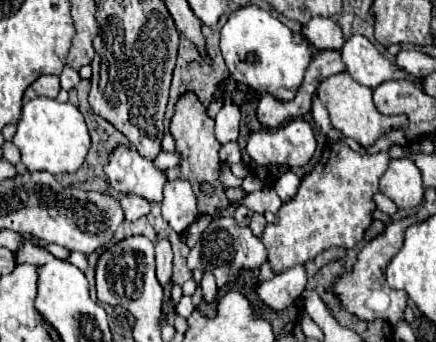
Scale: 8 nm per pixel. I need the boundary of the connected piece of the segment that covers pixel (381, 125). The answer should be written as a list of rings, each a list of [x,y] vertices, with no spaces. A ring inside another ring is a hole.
[[[340,72],[340,74],[334,74],[326,80],[322,80],[322,84],[318,86],[318,98],[328,108],[332,126],[338,132],[342,132],[344,136],[362,144],[364,148],[372,146],[384,134],[392,132],[392,130],[406,130],[406,126],[408,126],[406,116],[382,116],[372,102],[372,90],[358,84],[356,80],[352,80],[352,76],[348,72]]]

